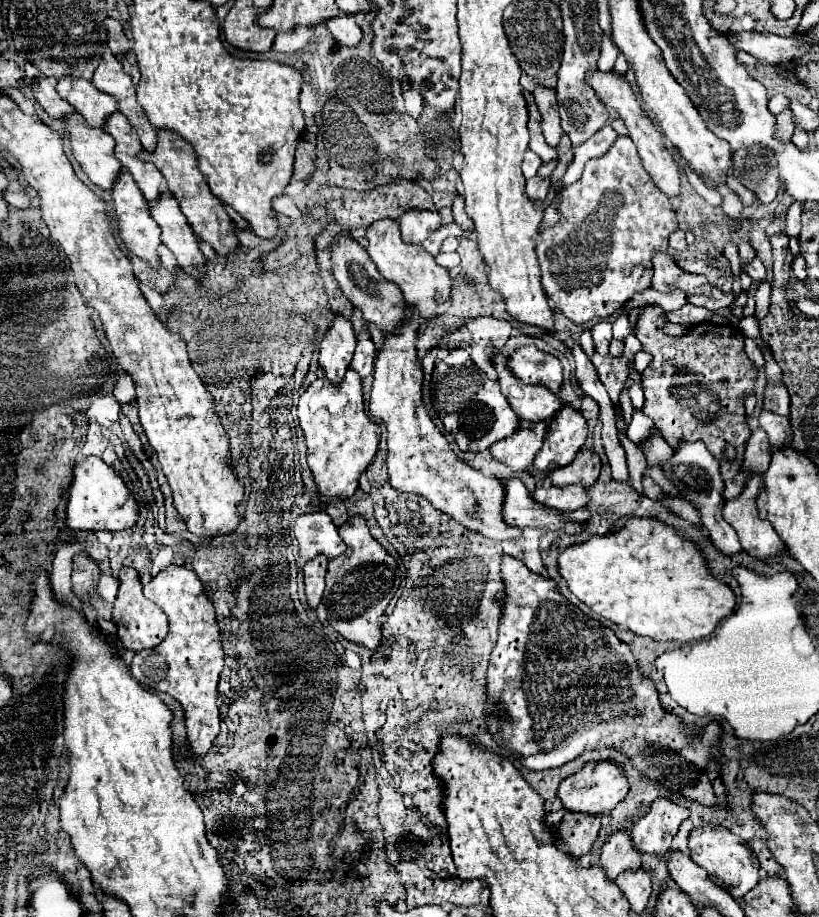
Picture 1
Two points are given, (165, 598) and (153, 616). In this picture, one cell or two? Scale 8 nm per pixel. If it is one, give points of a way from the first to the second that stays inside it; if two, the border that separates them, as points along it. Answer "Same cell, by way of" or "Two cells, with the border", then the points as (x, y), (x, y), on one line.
Two cells, with the border (160, 643), (168, 635), (169, 622), (164, 611), (144, 596), (143, 586)

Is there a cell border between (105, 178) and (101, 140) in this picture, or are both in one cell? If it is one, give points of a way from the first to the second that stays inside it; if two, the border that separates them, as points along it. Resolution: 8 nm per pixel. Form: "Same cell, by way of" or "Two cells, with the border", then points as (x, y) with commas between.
Same cell, by way of (102, 159)

